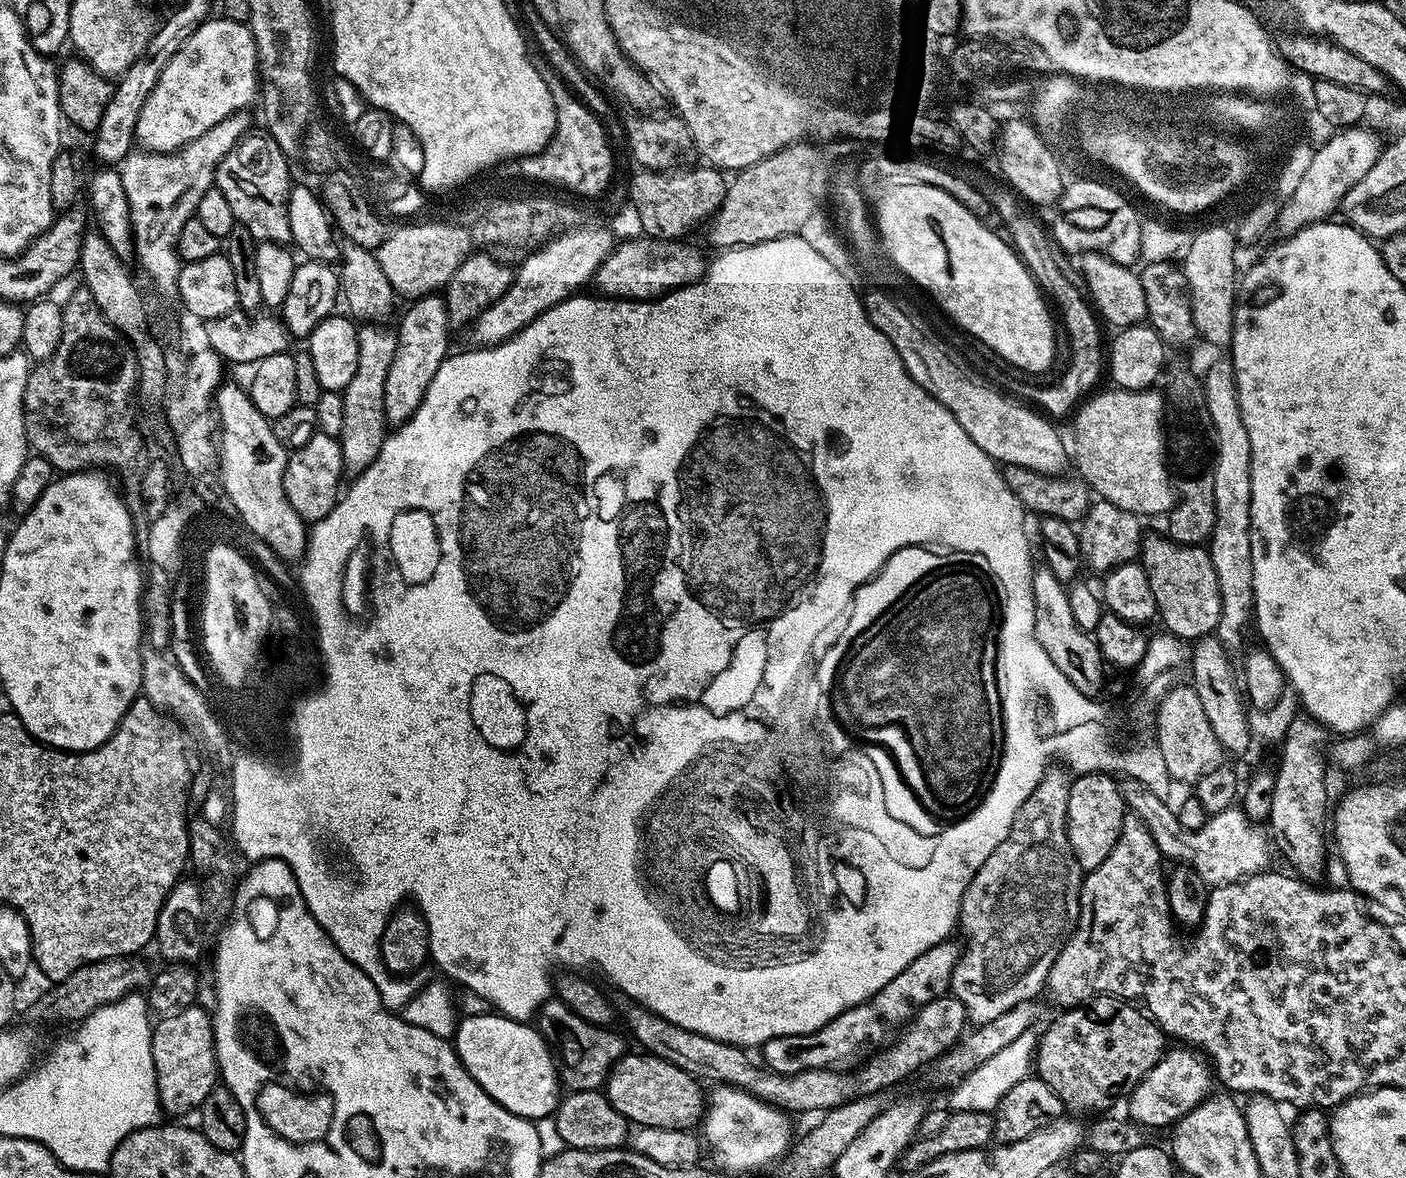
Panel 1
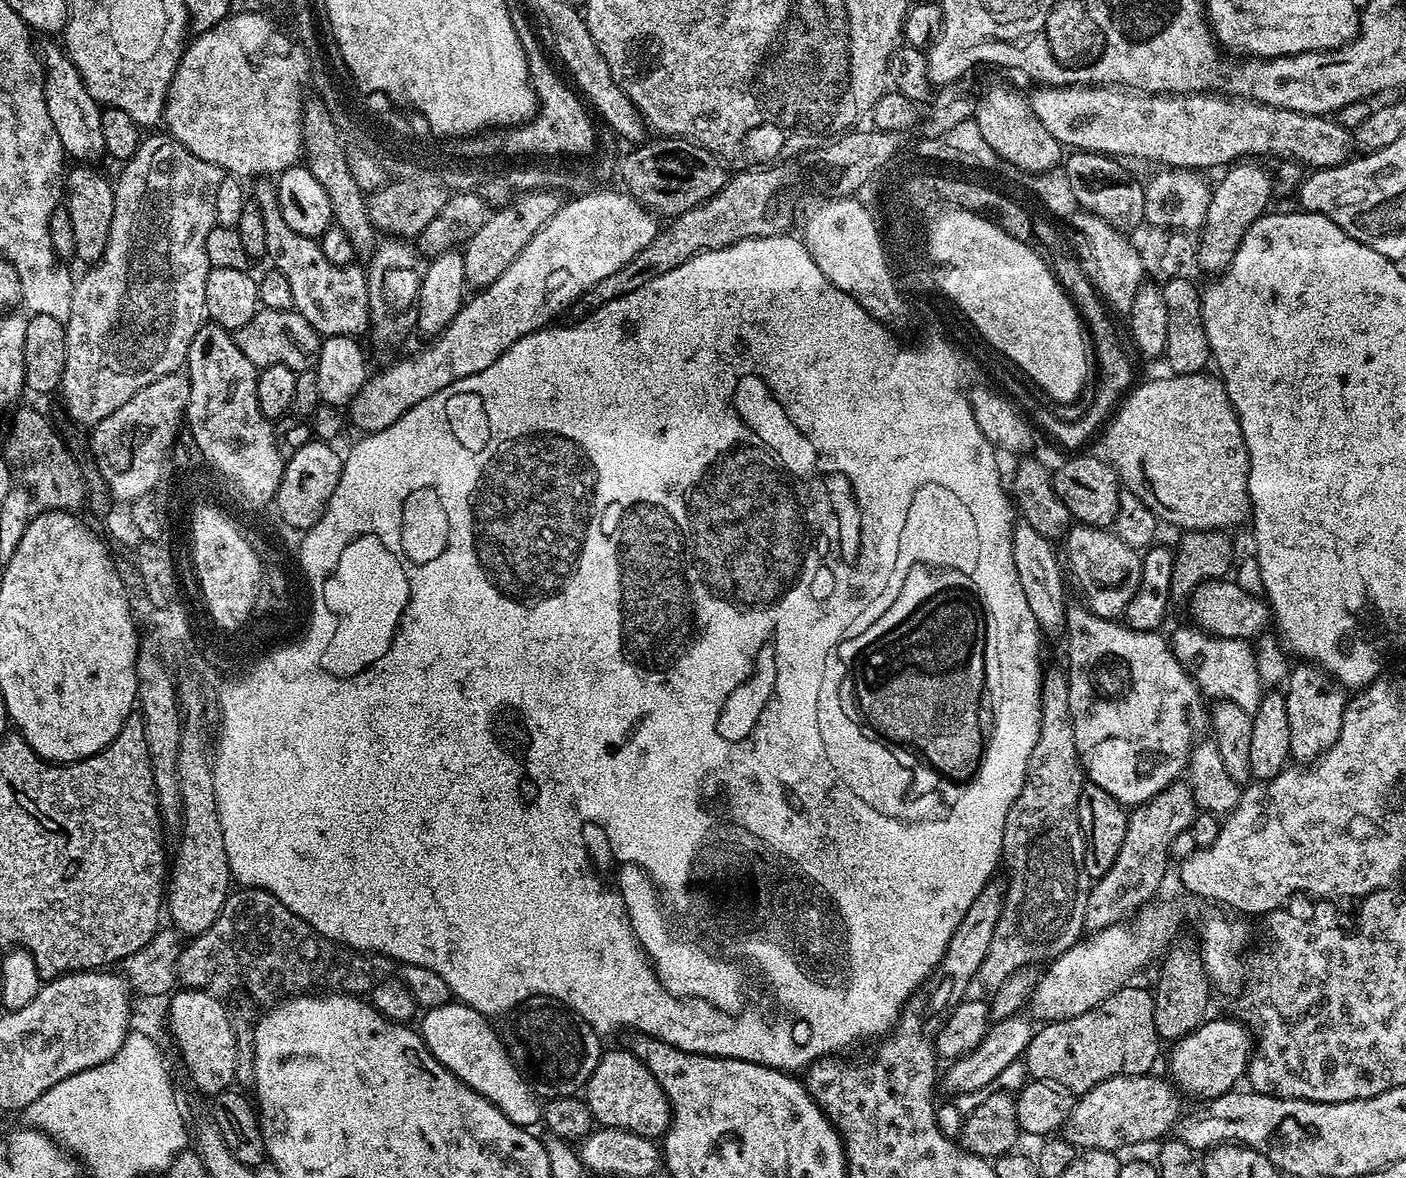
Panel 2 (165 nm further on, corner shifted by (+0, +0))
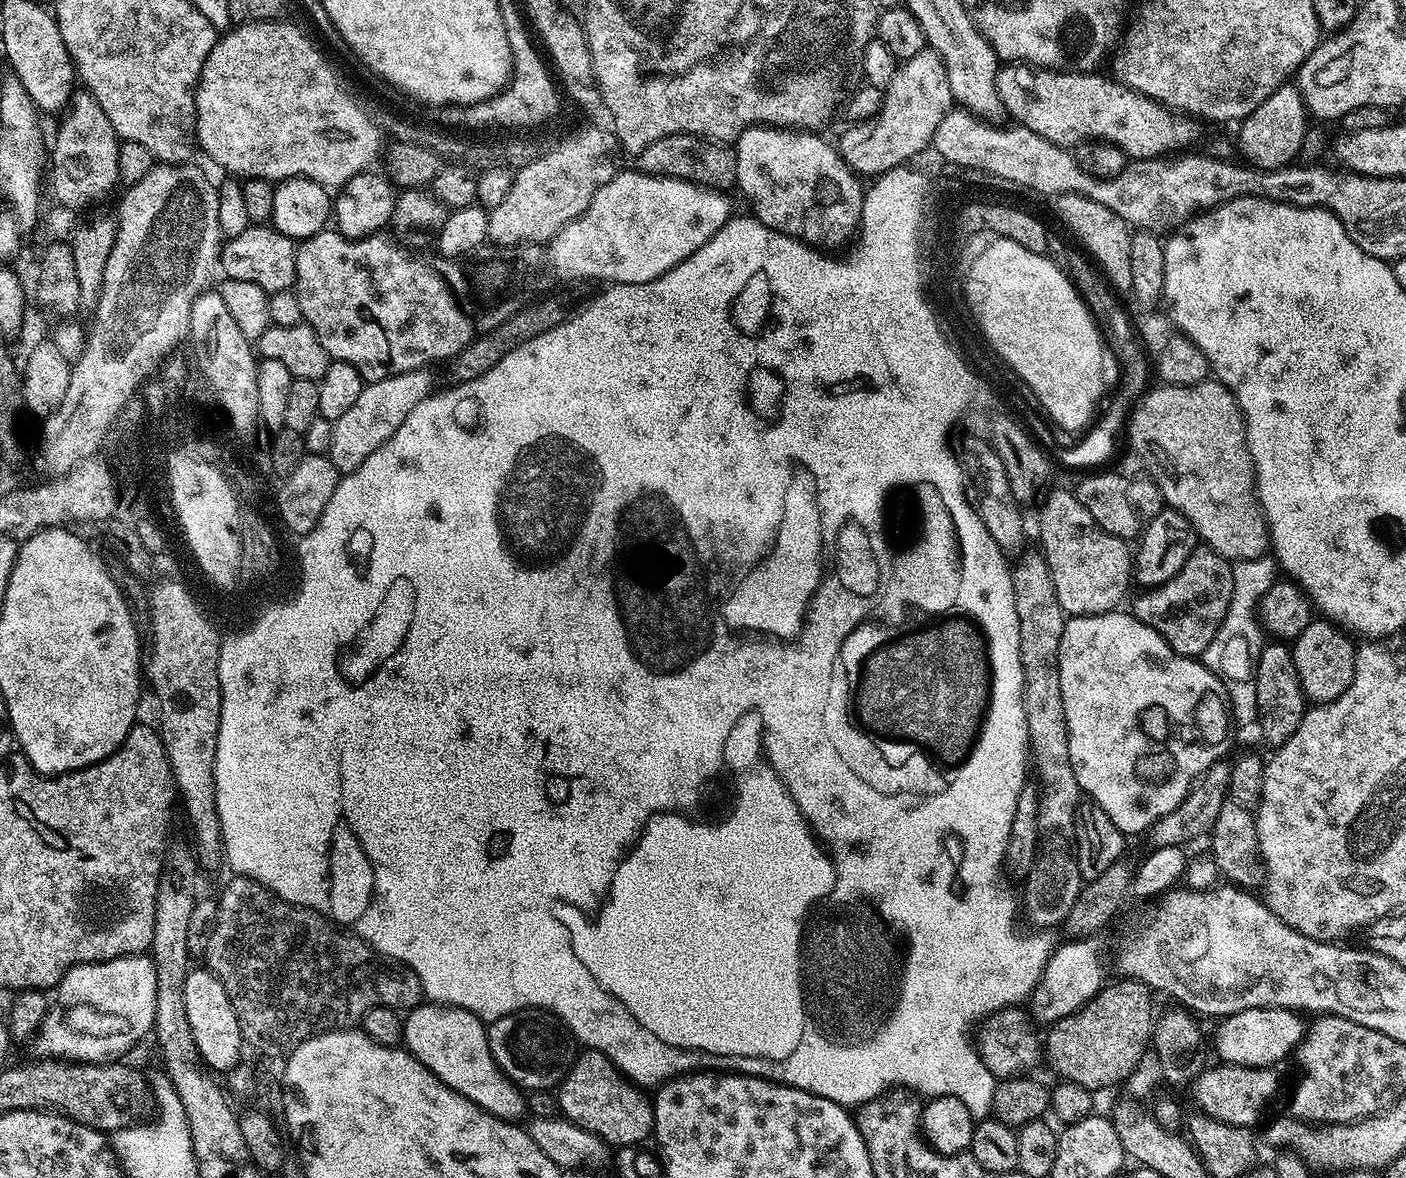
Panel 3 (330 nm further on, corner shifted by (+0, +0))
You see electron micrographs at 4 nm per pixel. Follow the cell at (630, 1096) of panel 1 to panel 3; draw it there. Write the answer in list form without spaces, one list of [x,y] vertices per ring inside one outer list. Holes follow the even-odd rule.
[[[596,1048],[581,1051],[566,1078],[558,1085],[558,1108],[563,1119],[574,1122],[582,1130],[599,1136],[605,1144],[640,1144],[651,1137],[656,1123],[654,1104],[643,1096],[604,1052]]]

